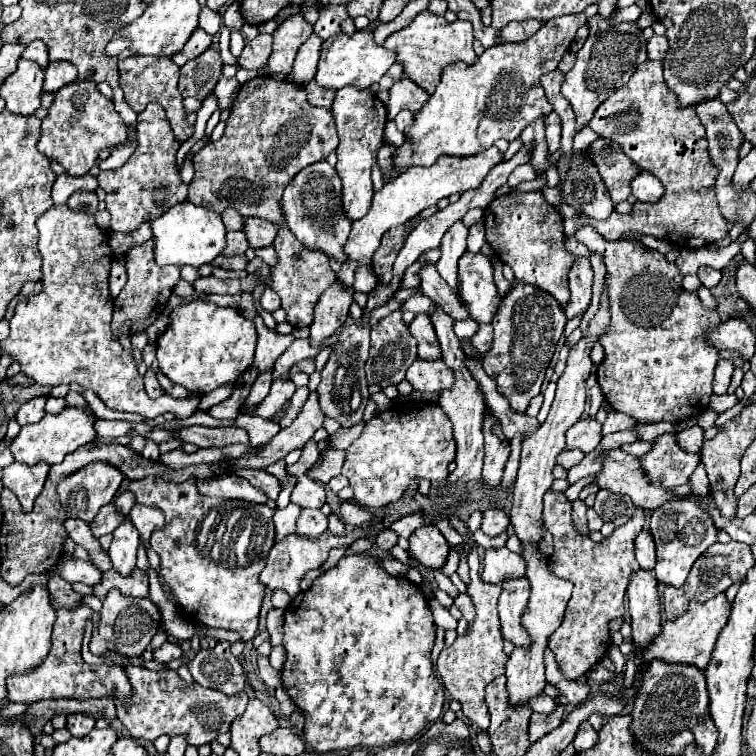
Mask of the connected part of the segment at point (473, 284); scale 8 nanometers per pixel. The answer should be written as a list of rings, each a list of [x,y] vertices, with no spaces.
[[[466,251],[458,261],[458,283],[458,295],[466,303],[470,317],[478,323],[490,323],[500,305],[490,257]]]

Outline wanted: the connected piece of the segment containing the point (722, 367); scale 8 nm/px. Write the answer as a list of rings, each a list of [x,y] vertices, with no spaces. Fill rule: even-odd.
[[[720,359],[716,369],[714,369],[714,393],[716,395],[724,395],[728,385],[730,385],[730,379],[732,379],[732,371],[734,371],[734,365],[732,361],[728,359]]]

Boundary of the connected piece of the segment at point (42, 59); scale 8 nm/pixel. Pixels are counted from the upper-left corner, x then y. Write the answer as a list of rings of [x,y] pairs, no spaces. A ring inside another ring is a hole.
[[[32,41],[32,43],[24,49],[22,57],[28,59],[28,61],[36,61],[42,69],[48,65],[48,51],[46,51],[46,45],[44,45],[42,41]]]

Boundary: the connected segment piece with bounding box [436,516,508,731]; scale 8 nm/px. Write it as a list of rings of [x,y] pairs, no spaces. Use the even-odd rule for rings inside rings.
[[[451,516],[449,523],[453,528],[466,540],[470,545],[470,555],[468,555],[468,565],[470,565],[470,583],[468,583],[468,595],[476,603],[476,619],[474,623],[468,627],[466,637],[458,637],[454,641],[454,645],[444,647],[438,661],[436,661],[436,671],[440,675],[440,679],[444,681],[444,687],[448,689],[448,693],[462,703],[462,713],[474,721],[482,731],[488,729],[488,709],[484,703],[484,687],[496,677],[496,675],[504,675],[504,665],[508,661],[508,655],[502,651],[502,633],[500,633],[500,621],[498,621],[498,611],[496,611],[496,603],[500,593],[502,593],[502,585],[494,585],[494,583],[484,583],[480,578],[480,559],[478,554],[478,545],[469,536],[469,532],[465,523]]]

